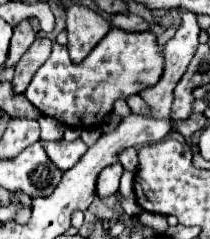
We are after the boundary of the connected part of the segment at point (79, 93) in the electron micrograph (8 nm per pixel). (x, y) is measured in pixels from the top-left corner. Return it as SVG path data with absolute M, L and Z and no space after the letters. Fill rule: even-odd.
M111 28L109 34L93 48L93 52L81 62L73 64L65 46L53 44L49 60L33 76L25 96L43 114L69 128L99 128L101 122L111 114L115 100L127 100L131 94L141 94L145 88L155 86L163 74L163 48L157 44L153 32L125 32L121 28Z

